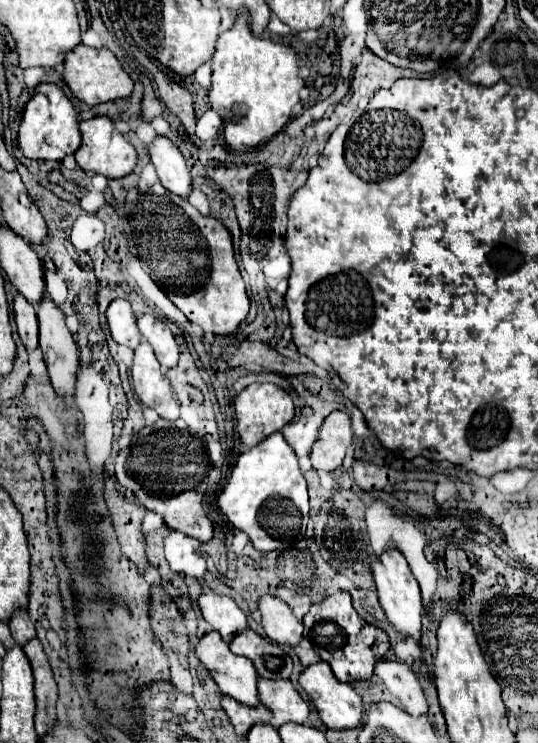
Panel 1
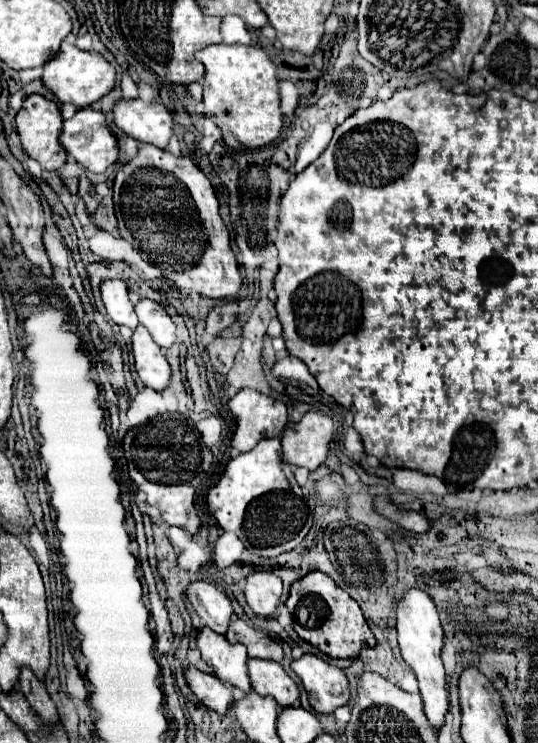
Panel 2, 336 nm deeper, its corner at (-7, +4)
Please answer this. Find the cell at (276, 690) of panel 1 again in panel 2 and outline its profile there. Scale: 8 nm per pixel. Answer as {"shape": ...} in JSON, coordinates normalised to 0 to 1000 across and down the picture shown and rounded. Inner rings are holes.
{"shape":[[[461,887],[461,911],[480,935],[502,935],[520,952],[539,952],[554,943],[554,925],[513,890]]]}

